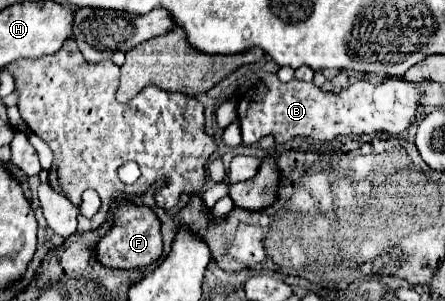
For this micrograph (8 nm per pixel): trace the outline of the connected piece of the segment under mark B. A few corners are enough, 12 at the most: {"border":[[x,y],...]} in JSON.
{"border":[[267,73],[237,105],[263,135],[401,135],[421,83],[387,77],[333,93]]}

